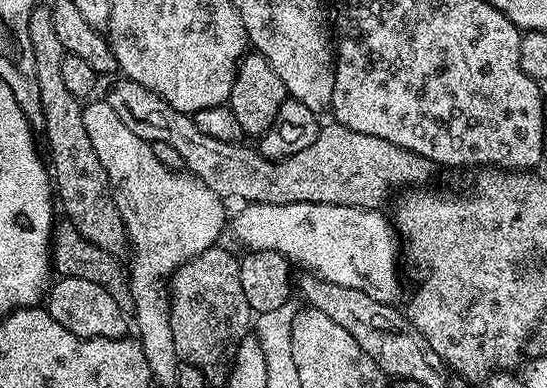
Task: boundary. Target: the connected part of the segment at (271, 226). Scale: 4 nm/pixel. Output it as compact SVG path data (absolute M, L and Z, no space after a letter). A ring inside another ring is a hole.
M257 202L242 207L239 215L232 217L229 230L241 245L252 250L276 250L286 254L292 263L303 265L304 271L317 274L333 284L341 284L345 288L357 288L378 302L394 303L399 294L399 270L395 261L401 258L401 246L397 241L397 231L378 209L362 210L356 206L338 206L337 204L317 204L316 202L298 202L297 204L265 204Z

